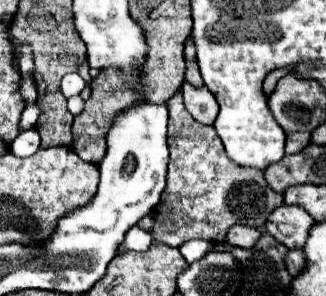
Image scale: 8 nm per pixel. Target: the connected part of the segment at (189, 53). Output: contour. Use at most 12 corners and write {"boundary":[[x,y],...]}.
{"boundary":[[192,40],[186,42],[186,82],[204,86]]}

